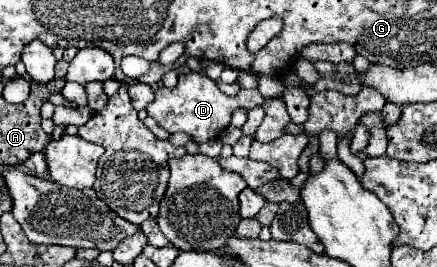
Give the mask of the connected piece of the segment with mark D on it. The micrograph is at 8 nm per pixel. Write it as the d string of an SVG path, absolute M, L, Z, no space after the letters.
M188 72L178 78L176 88L158 88L156 98L152 104L148 104L148 114L164 128L166 132L186 132L194 138L194 142L206 142L210 138L216 138L222 134L222 130L230 124L230 116L236 108L254 108L264 102L262 94L258 90L240 90L238 96L226 96L220 92L214 80L210 80L206 74L200 72Z

